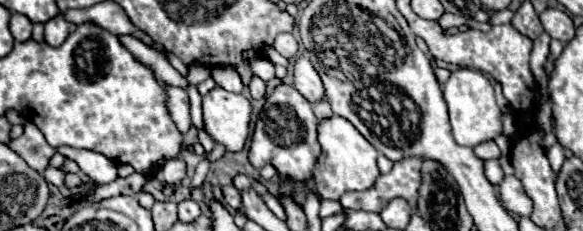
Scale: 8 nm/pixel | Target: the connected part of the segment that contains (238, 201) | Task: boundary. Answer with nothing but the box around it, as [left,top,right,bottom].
[224,185,242,211]

